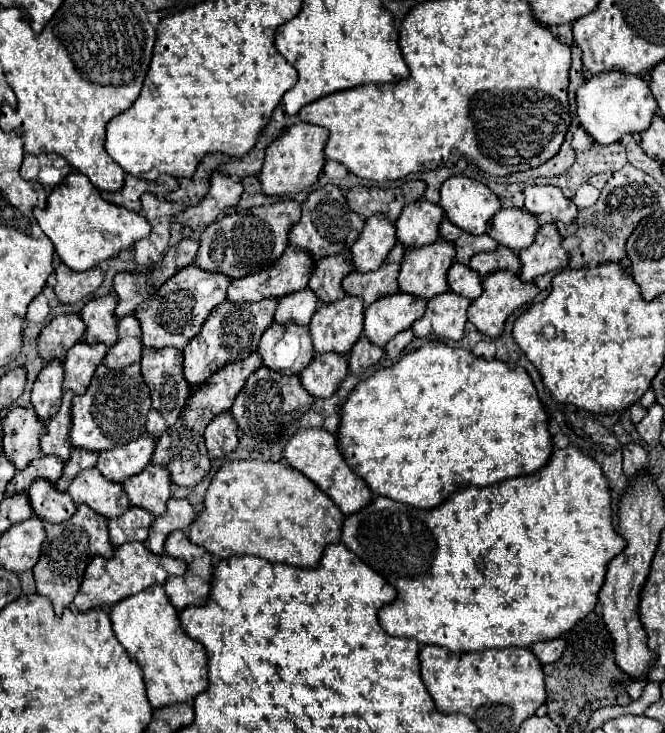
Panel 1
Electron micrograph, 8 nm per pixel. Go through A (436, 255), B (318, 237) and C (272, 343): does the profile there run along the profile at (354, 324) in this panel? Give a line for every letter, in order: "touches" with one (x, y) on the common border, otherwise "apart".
A: apart
B: apart
C: touches (311, 339)

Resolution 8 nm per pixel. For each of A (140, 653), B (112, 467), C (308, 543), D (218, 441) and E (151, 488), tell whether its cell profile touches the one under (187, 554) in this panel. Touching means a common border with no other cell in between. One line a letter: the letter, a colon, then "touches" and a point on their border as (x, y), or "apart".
A: touches (168, 598)
B: apart
C: touches (200, 545)
D: apart
E: apart

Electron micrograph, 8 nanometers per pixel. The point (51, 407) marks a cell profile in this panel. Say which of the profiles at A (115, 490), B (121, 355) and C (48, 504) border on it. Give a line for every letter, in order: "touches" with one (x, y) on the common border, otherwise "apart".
A: apart
B: apart
C: apart

